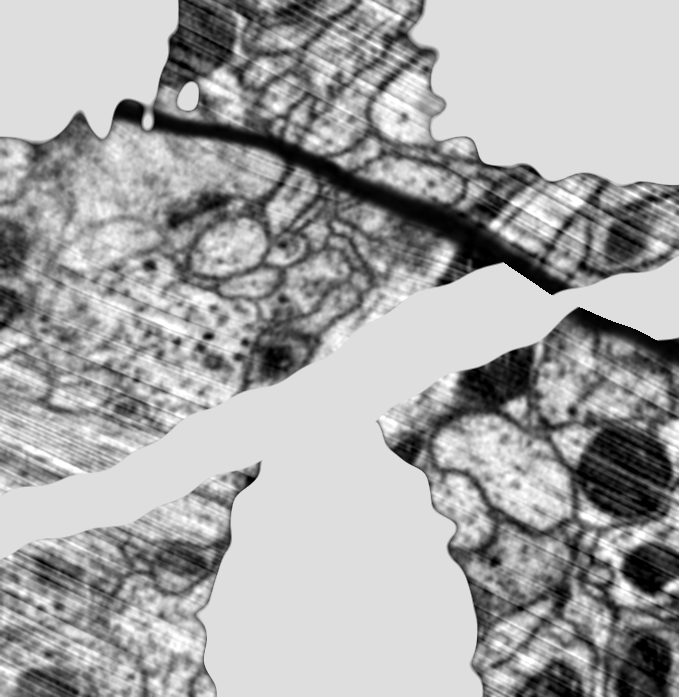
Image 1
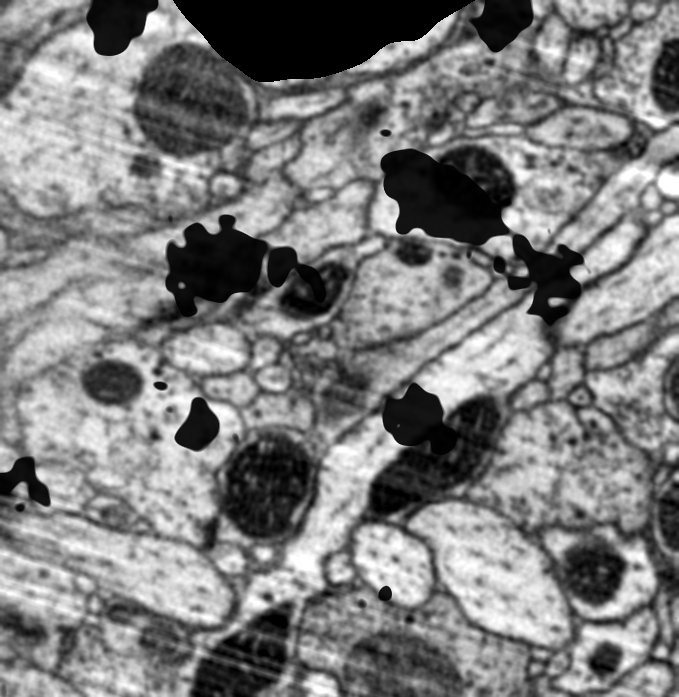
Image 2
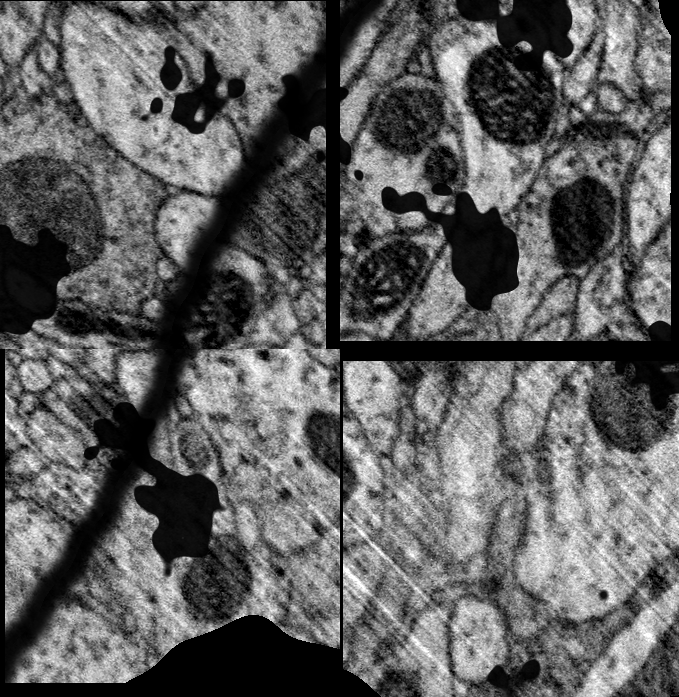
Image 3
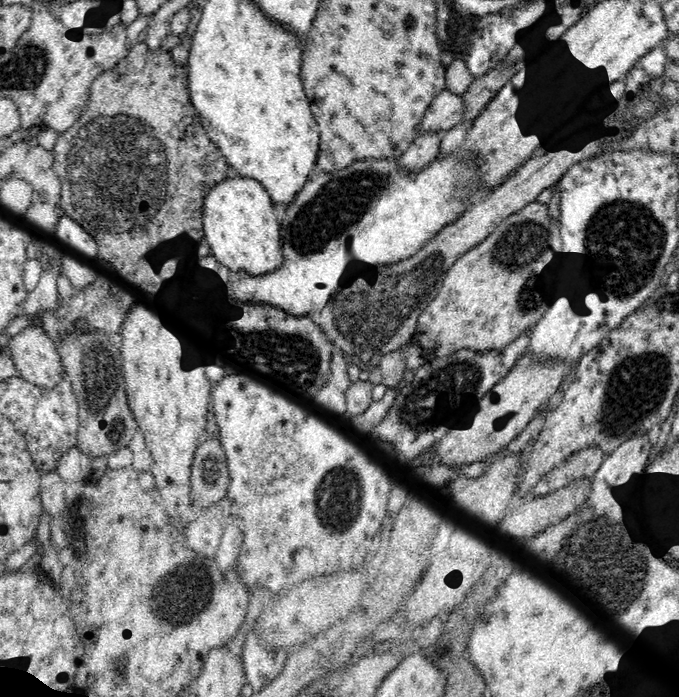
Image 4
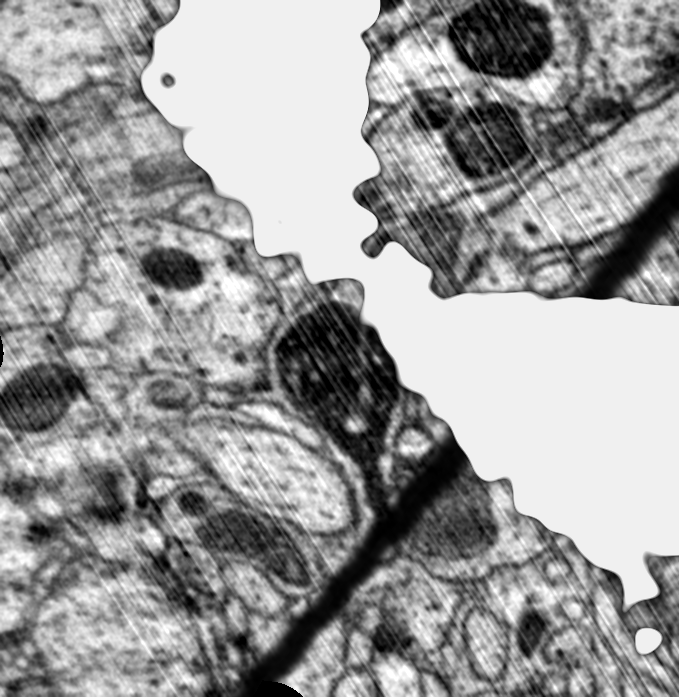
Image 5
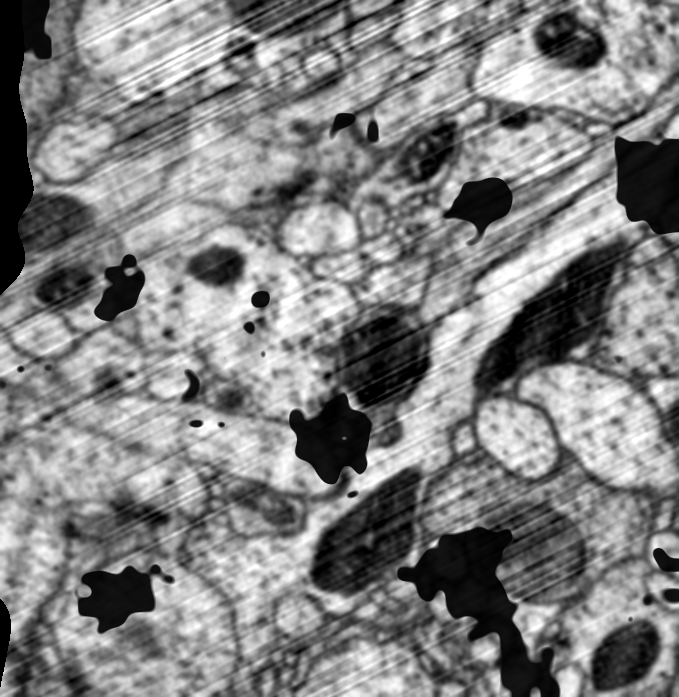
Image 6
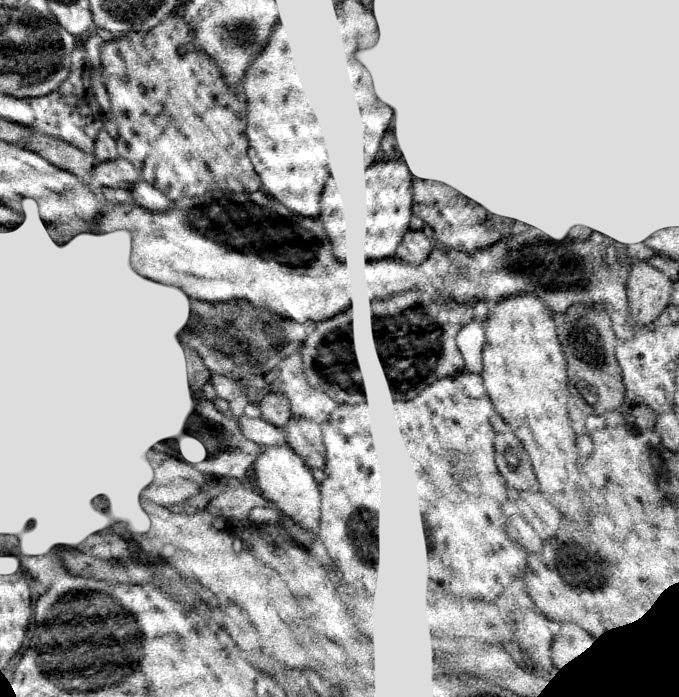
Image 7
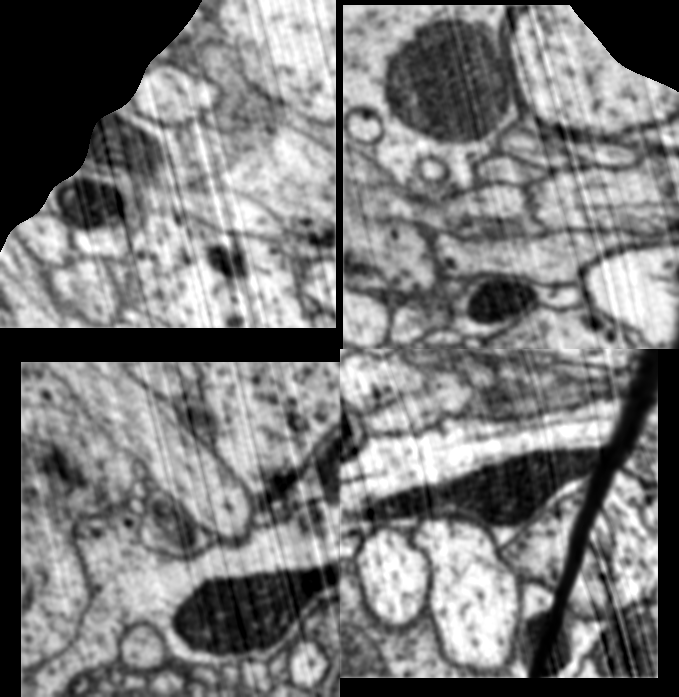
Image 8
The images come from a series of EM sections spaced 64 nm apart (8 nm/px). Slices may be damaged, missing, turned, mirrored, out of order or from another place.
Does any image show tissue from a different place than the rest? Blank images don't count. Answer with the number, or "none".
none

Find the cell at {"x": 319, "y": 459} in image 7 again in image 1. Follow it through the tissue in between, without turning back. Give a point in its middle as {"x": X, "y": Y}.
{"x": 263, "y": 281}

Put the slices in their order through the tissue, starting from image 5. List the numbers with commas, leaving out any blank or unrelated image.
5, 3, 4, 7, 2, 6, 8, 1

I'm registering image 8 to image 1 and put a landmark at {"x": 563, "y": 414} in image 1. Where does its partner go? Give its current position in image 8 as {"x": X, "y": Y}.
{"x": 540, "y": 565}

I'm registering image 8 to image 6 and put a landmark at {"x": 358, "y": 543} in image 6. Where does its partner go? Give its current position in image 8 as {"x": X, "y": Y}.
{"x": 234, "y": 608}

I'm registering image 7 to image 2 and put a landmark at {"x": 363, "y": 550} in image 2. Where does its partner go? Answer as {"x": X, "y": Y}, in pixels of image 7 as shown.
{"x": 386, "y": 233}

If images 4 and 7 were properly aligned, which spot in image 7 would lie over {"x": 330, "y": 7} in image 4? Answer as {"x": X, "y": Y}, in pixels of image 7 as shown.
{"x": 196, "y": 45}

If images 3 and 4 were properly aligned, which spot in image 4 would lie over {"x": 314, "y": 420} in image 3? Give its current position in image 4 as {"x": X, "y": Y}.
{"x": 331, "y": 472}

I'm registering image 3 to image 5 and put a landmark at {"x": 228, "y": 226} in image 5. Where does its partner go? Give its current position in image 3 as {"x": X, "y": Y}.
{"x": 362, "y": 406}

